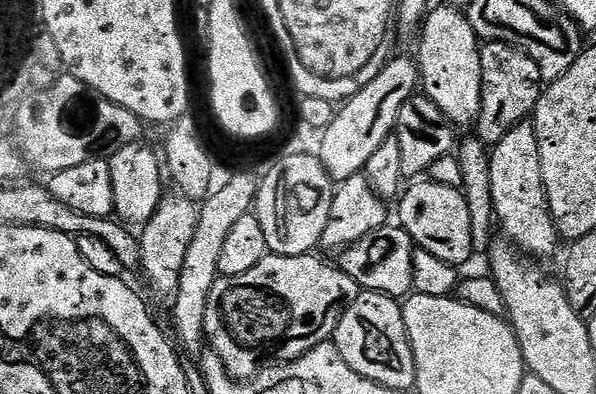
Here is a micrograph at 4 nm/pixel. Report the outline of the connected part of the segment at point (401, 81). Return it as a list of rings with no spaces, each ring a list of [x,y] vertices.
[[[394,57],[379,68],[372,83],[356,91],[356,95],[346,98],[341,108],[330,118],[330,126],[321,130],[322,142],[316,148],[316,155],[335,182],[341,183],[365,170],[372,155],[397,130],[400,107],[404,107],[404,103],[415,96],[419,85],[417,64],[411,58],[409,61],[406,57]]]

